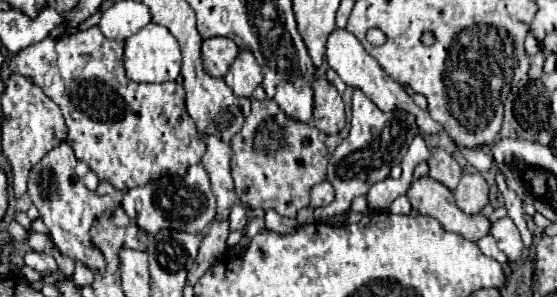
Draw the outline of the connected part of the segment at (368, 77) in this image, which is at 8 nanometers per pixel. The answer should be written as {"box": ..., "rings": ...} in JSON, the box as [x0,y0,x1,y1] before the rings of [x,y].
{"box":[327,30,443,134],"rings":[[[333,30],[331,36],[327,38],[327,62],[329,66],[339,74],[339,78],[347,84],[347,86],[353,86],[353,88],[359,88],[363,90],[363,94],[383,112],[393,112],[393,110],[399,110],[399,112],[407,112],[415,118],[421,134],[441,134],[443,132],[443,124],[435,122],[431,118],[431,114],[423,108],[419,108],[411,96],[405,92],[405,88],[401,84],[397,84],[395,80],[391,80],[391,76],[387,76],[387,72],[383,72],[383,68],[377,64],[375,58],[371,58],[365,48],[359,44],[359,40],[347,32],[347,30]]]}

